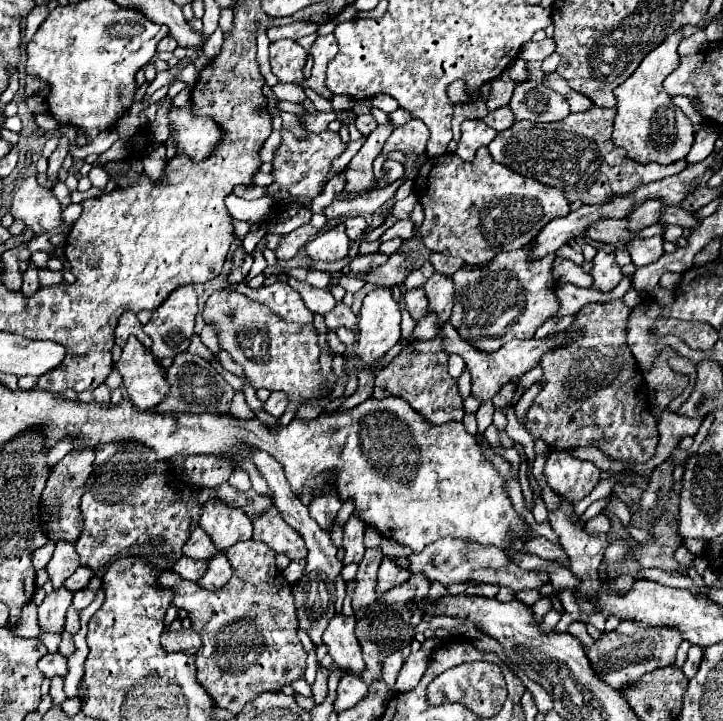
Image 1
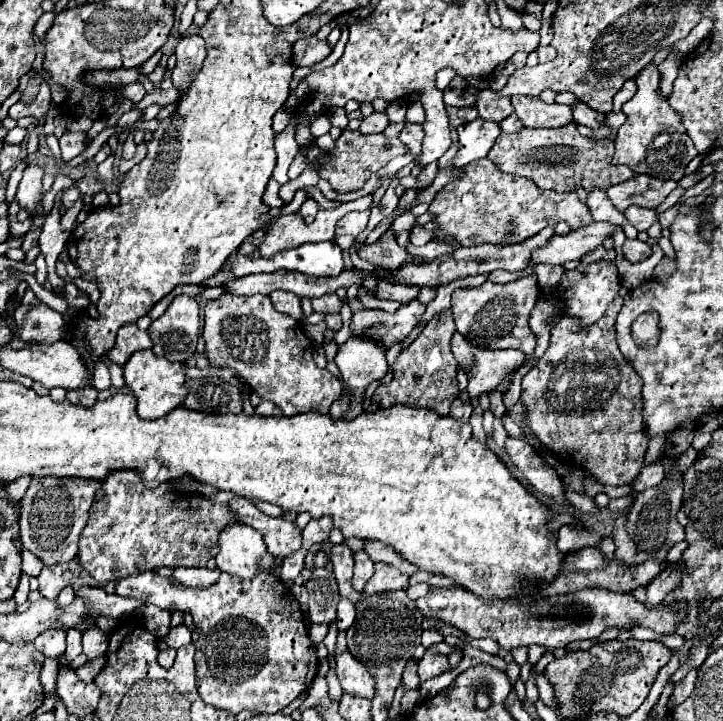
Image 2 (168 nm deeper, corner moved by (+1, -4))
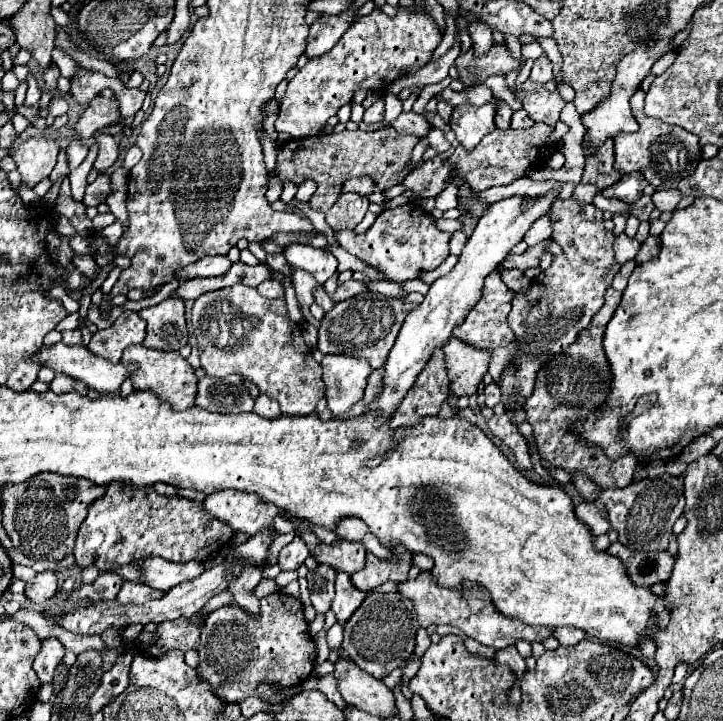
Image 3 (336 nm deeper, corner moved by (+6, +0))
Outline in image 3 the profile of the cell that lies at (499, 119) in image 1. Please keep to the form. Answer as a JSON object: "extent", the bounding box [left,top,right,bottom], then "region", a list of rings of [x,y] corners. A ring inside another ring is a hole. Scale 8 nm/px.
{"extent":[510,109,534,129],"region":[[[520,109],[512,115],[512,125],[510,125],[512,129],[528,129],[532,125],[534,125],[534,121],[528,117],[528,113],[524,109]]]}

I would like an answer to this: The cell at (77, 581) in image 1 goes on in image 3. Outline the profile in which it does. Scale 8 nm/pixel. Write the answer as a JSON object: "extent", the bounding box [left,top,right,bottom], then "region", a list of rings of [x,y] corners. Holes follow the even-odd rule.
{"extent":[116,585,164,603],"region":[[[138,585],[138,587],[122,587],[116,601],[122,601],[122,603],[146,603],[150,599],[160,599],[164,597],[162,591],[156,591],[152,587],[146,587],[146,585]]]}

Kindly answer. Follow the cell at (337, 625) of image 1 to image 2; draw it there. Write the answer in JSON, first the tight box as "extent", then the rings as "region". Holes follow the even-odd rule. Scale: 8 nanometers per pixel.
{"extent":[335,651,375,699],"region":[[[343,651],[335,657],[337,661],[337,679],[345,693],[371,699],[375,693],[373,679],[363,663],[359,663],[349,651]]]}

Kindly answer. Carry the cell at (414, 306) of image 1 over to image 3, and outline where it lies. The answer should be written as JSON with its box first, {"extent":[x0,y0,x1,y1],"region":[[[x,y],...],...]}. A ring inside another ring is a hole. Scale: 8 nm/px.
{"extent":[318,291,416,369],"region":[[[364,291],[352,299],[344,299],[336,303],[332,311],[328,311],[322,317],[320,329],[318,329],[318,349],[322,351],[322,355],[340,353],[340,355],[368,359],[370,367],[378,369],[384,365],[406,315],[414,307],[416,305],[406,303],[402,299],[384,297],[374,291]]]}

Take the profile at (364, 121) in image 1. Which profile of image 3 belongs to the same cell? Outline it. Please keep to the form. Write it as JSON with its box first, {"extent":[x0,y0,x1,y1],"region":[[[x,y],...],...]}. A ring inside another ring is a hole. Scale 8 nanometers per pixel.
{"extent":[364,95,384,123],"region":[[[380,95],[380,99],[378,99],[370,109],[366,109],[364,121],[366,121],[366,123],[378,123],[378,121],[382,121],[382,119],[384,119],[384,99],[382,99],[382,95]]]}

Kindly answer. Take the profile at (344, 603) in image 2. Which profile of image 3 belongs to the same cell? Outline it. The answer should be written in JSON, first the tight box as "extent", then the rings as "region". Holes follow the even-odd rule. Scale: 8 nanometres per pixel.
{"extent":[326,625,342,651],"region":[[[332,625],[330,627],[330,631],[326,633],[326,641],[328,641],[328,649],[330,651],[336,651],[336,649],[340,649],[340,645],[342,645],[342,625]]]}

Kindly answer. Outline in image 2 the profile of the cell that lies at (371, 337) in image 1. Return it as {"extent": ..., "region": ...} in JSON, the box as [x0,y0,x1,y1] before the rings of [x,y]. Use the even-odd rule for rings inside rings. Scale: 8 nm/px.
{"extent":[335,335,389,419],"region":[[[353,335],[345,345],[339,347],[335,363],[351,391],[351,407],[345,415],[351,419],[351,415],[363,413],[361,399],[365,387],[375,379],[383,379],[383,375],[389,371],[385,347],[375,339],[367,339],[367,335]]]}

